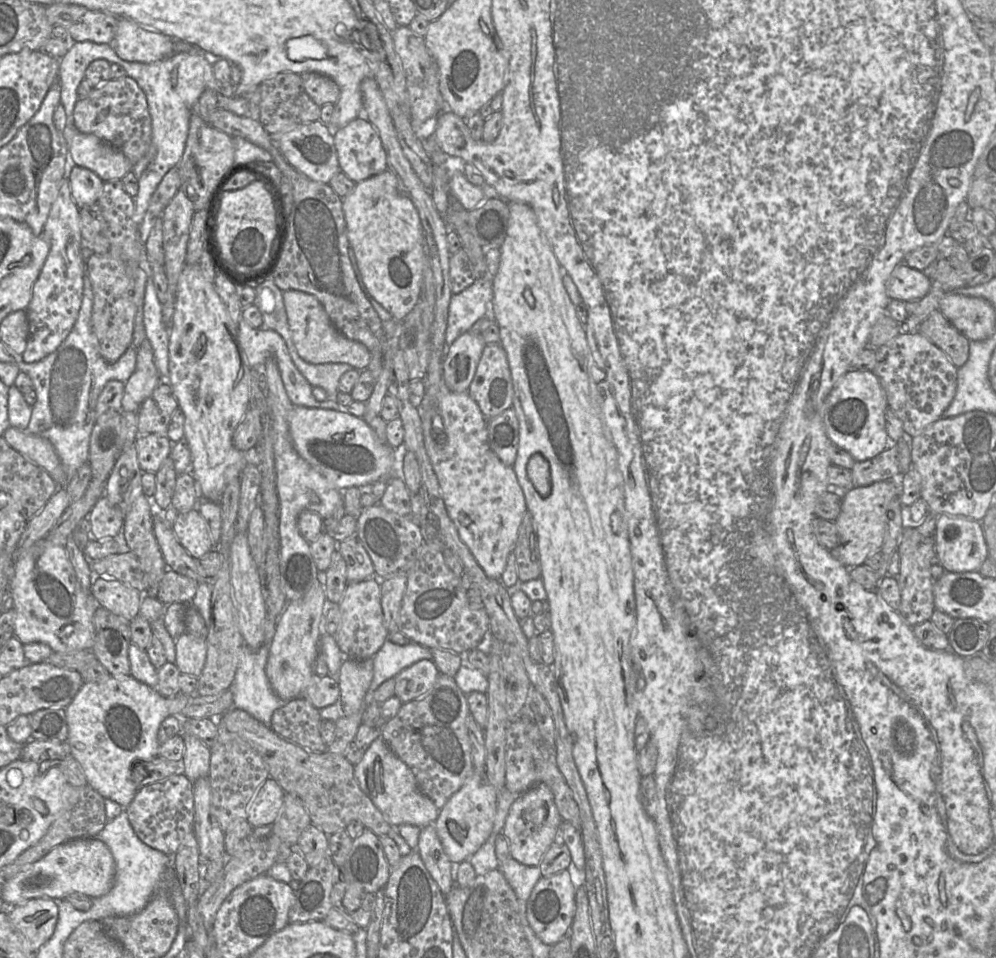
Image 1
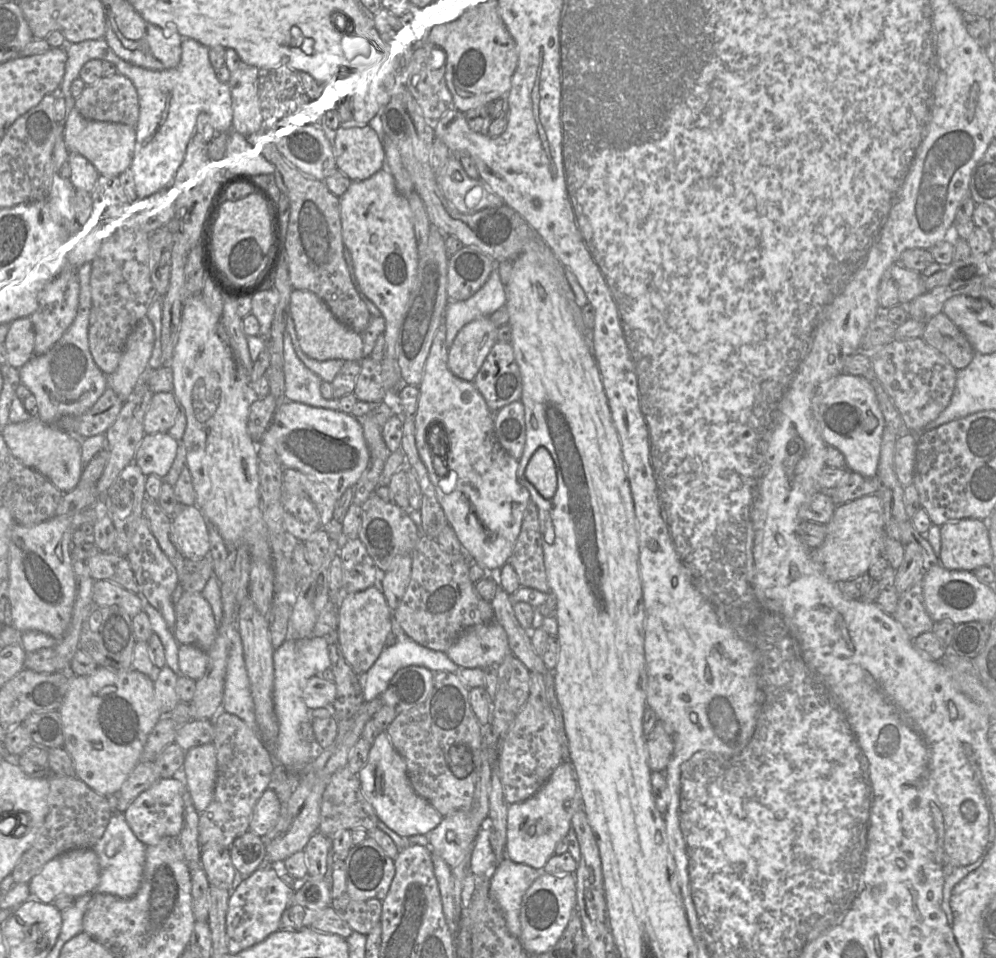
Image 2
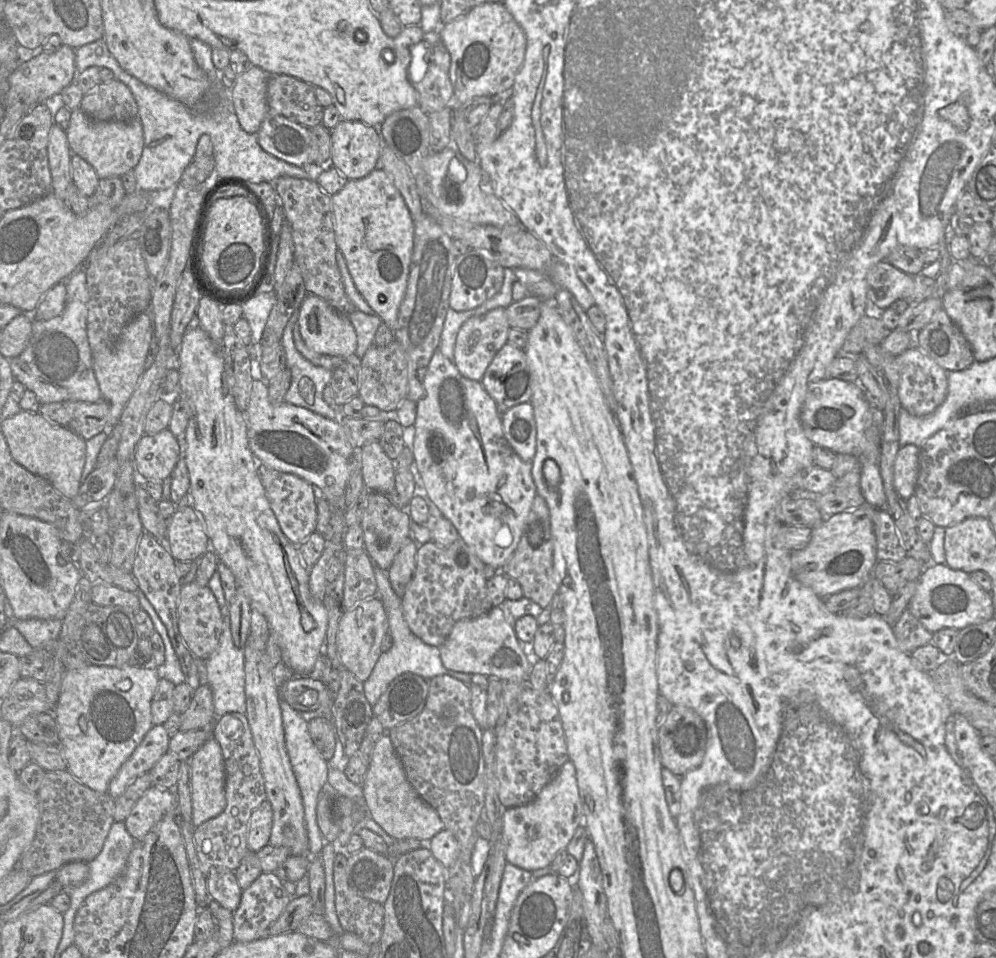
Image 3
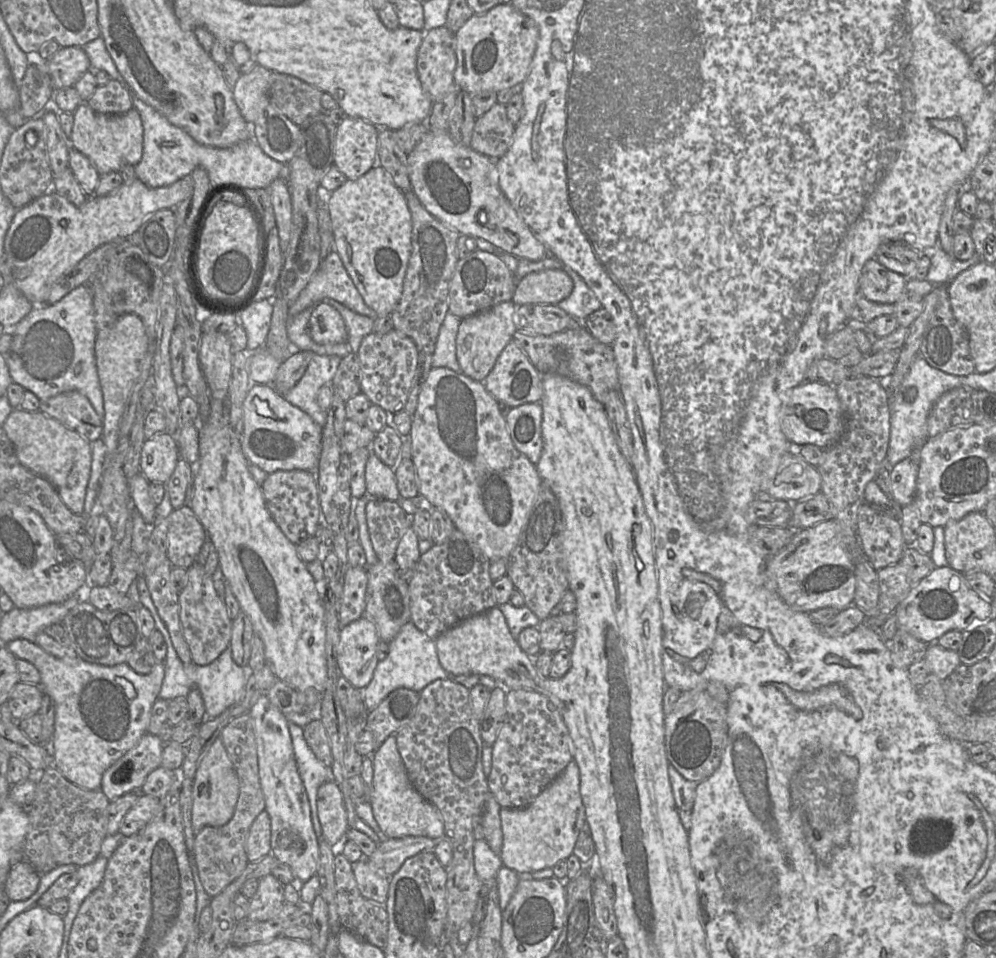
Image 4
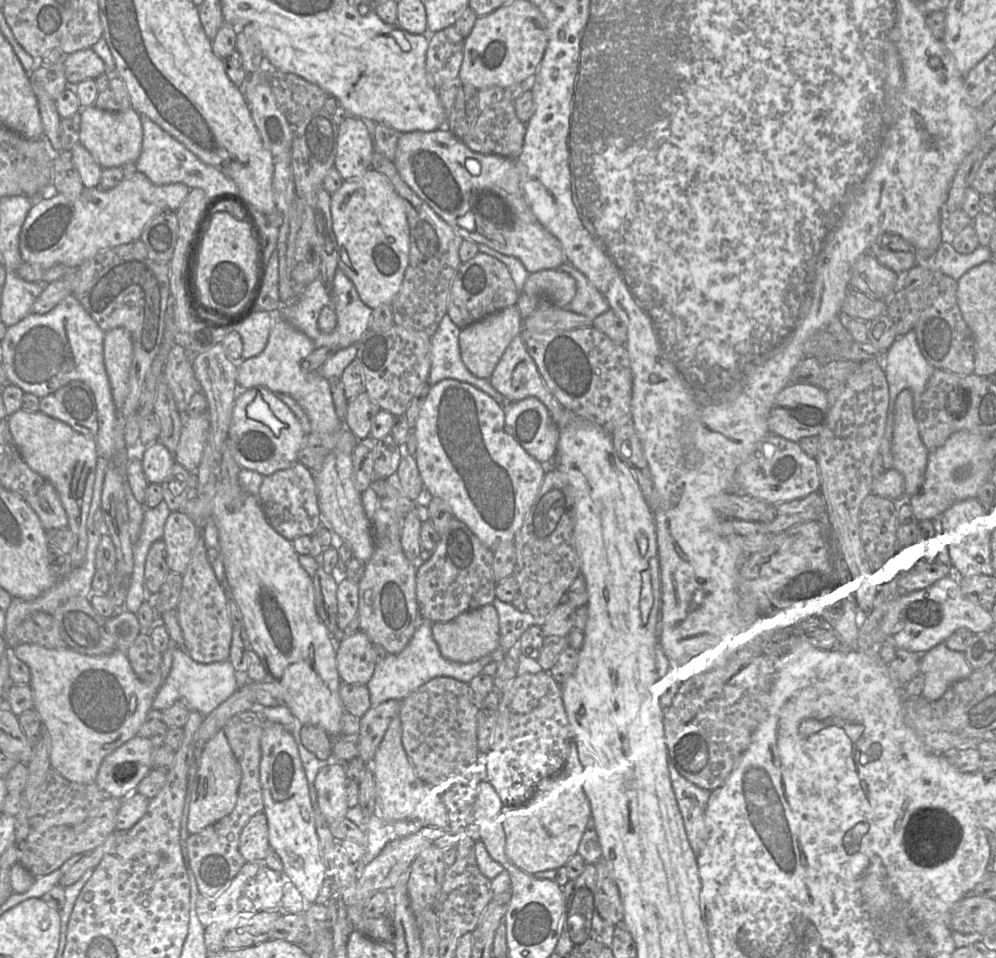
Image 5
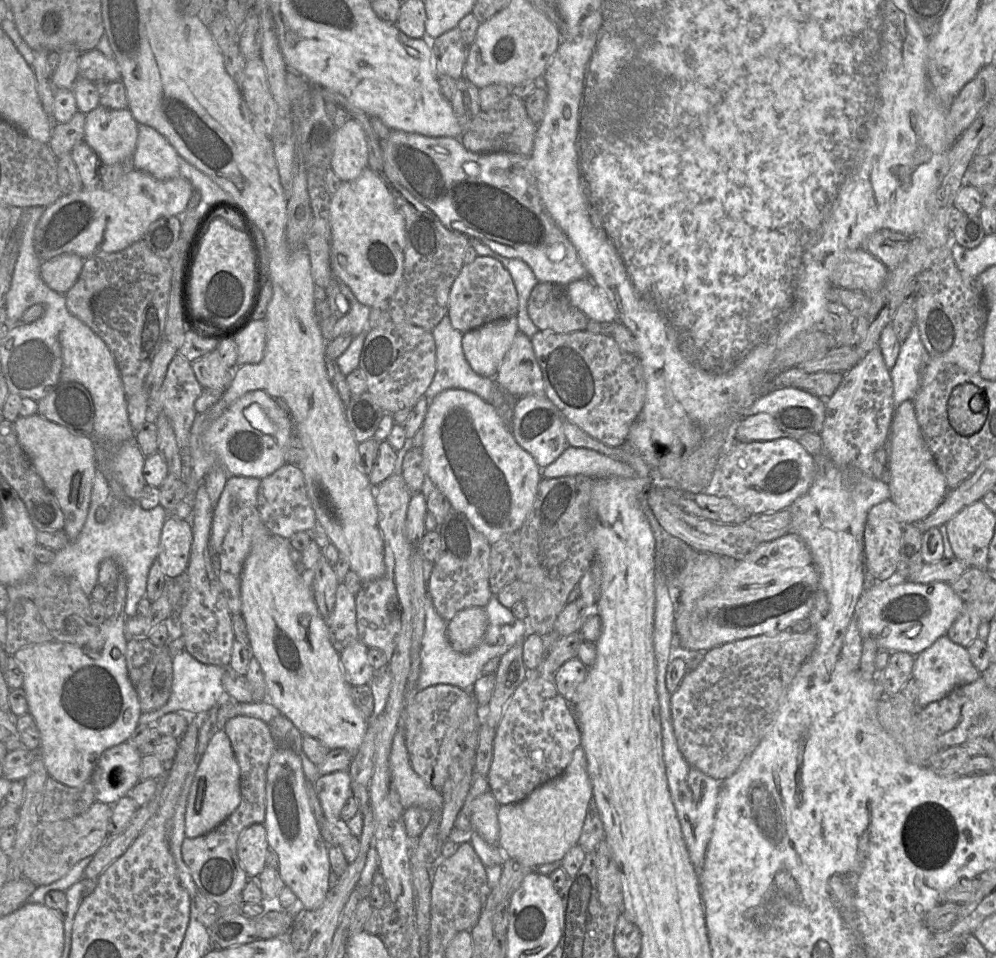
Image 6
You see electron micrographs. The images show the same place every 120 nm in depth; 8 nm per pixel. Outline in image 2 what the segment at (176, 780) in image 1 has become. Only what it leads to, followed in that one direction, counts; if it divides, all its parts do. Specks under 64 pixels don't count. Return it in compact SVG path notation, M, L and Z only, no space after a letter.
M181 777L160 778L151 788L142 792L134 802L123 813L126 822L134 835L146 846L153 846L165 837L177 837L182 830L184 802L183 795L186 791L186 785Z

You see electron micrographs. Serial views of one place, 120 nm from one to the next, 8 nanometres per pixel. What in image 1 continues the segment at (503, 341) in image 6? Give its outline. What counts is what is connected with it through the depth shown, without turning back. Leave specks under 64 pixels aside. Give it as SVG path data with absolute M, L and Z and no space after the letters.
M468 331L447 346L443 358L443 378L449 390L468 392L485 346L481 334Z

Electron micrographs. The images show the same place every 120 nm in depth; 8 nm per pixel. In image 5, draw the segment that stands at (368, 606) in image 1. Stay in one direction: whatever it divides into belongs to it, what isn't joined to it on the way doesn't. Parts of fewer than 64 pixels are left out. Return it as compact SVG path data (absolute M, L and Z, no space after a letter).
M358 630L336 646L338 673L341 681L354 687L368 687L377 668L375 645Z

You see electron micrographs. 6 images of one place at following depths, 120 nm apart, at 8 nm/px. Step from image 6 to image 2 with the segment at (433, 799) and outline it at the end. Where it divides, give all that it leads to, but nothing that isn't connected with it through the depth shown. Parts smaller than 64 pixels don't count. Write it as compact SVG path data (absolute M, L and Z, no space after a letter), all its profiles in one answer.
M381 732L370 747L364 767L356 774L361 790L378 819L401 837L426 835L442 821L440 813L413 789L403 758L392 746L388 735Z

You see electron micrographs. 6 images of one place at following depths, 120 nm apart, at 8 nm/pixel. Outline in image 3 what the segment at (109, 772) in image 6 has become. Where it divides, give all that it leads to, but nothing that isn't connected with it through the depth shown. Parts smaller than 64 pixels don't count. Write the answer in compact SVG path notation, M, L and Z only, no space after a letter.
M153 725L151 729L146 733L142 742L135 749L133 754L119 769L118 773L111 780L108 787L108 794L113 799L119 798L128 785L134 781L137 777L149 773L159 759L169 751L170 737L163 725Z

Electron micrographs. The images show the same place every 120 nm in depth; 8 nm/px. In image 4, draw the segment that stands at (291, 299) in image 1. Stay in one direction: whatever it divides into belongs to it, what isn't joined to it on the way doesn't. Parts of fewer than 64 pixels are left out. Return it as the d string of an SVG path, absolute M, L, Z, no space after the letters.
M319 303L311 313L308 332L320 345L347 342L348 334L340 313L331 305Z

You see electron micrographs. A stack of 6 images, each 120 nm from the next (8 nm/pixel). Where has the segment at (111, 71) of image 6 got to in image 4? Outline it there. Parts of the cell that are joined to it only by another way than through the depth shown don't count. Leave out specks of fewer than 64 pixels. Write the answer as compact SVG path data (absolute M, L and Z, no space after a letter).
M60 47L60 49L45 62L52 86L56 91L72 87L88 70L90 61L81 47Z

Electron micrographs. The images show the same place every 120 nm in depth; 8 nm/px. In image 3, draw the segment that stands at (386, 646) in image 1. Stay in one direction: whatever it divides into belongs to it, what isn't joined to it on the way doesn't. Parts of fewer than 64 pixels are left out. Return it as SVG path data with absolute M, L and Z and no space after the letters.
M374 564L374 575L378 588L377 596L384 605L389 623L389 634L392 636L393 644L389 651L380 654L371 675L363 683L364 694L370 705L374 706L388 685L403 673L413 673L427 681L436 676L449 675L465 684L471 685L472 674L446 669L440 657L440 647L430 646L412 633L403 617L401 598L393 591L387 576L387 571L380 569Z

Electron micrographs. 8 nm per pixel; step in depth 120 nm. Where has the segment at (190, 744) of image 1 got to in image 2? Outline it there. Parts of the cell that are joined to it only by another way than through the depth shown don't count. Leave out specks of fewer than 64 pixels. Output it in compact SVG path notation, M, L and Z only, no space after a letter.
M212 743L193 747L185 752L181 778L196 811L201 814L213 799L217 779L216 749Z

